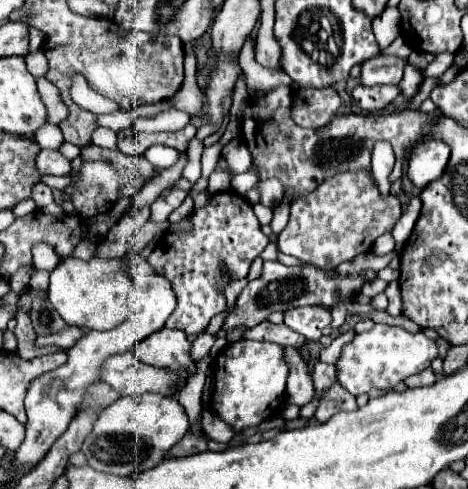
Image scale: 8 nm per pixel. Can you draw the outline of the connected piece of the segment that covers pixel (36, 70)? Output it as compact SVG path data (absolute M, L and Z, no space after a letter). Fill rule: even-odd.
M34 51L34 53L28 53L26 57L26 65L28 65L28 71L34 75L34 77L44 77L46 71L48 71L48 61L46 61L46 55L42 51Z

